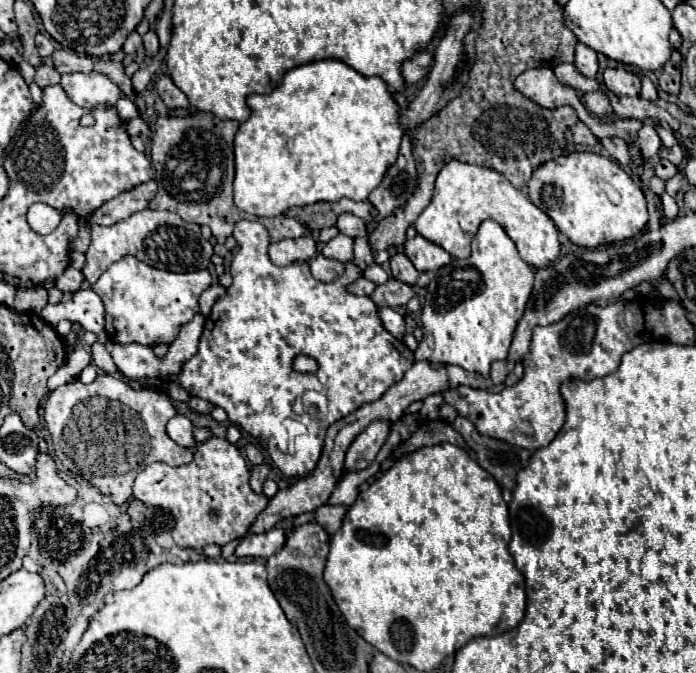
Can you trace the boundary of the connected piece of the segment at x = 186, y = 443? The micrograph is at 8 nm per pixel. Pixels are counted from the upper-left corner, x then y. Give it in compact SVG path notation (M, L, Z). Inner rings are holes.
M174 415L166 423L166 433L170 435L172 441L176 441L182 447L194 447L192 431L194 431L194 427L192 427L192 423L184 415Z

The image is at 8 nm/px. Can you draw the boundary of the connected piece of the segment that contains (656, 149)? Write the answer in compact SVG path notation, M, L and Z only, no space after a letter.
M650 123L642 125L642 129L638 131L638 145L640 145L642 155L644 155L646 159L656 157L656 155L660 153L662 143L660 143L660 137L658 137L658 133L654 131L654 127L652 127Z

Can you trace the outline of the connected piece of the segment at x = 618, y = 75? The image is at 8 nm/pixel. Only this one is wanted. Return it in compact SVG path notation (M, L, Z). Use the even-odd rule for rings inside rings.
M608 67L602 77L604 77L606 87L618 97L624 97L624 95L636 97L641 91L640 77L624 67L616 67L616 69Z

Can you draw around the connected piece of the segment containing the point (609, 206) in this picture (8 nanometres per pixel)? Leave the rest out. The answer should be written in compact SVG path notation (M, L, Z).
M570 153L546 161L528 183L530 201L540 207L574 245L596 249L640 233L648 223L646 199L632 177L614 161L596 153Z

